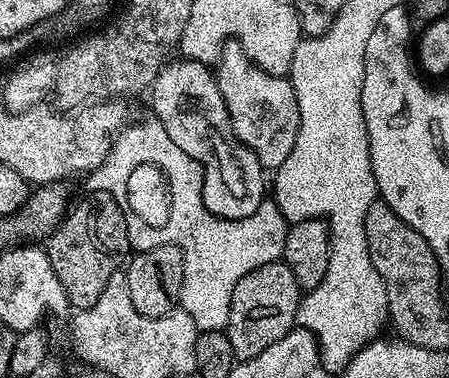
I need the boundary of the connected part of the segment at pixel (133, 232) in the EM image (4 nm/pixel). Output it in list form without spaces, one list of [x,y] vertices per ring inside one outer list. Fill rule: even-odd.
[[[177,148],[176,156],[178,156],[176,180],[182,186],[182,194],[180,194],[180,186],[178,186],[178,190],[171,194],[169,216],[166,219],[165,226],[162,228],[150,227],[137,213],[125,209],[128,240],[137,251],[151,250],[153,246],[162,246],[165,243],[179,246],[184,257],[184,279],[178,299],[179,309],[185,310],[190,315],[194,320],[197,331],[224,330],[228,325],[230,300],[238,280],[242,280],[242,276],[246,276],[262,264],[270,264],[283,259],[284,245],[286,244],[290,223],[277,208],[275,201],[272,200],[261,202],[260,207],[254,212],[250,212],[245,218],[219,218],[217,214],[211,214],[204,206],[204,197],[202,196],[204,169],[193,158],[186,156],[186,152],[182,152],[182,148]],[[204,266],[232,266],[232,270],[204,270]]]

